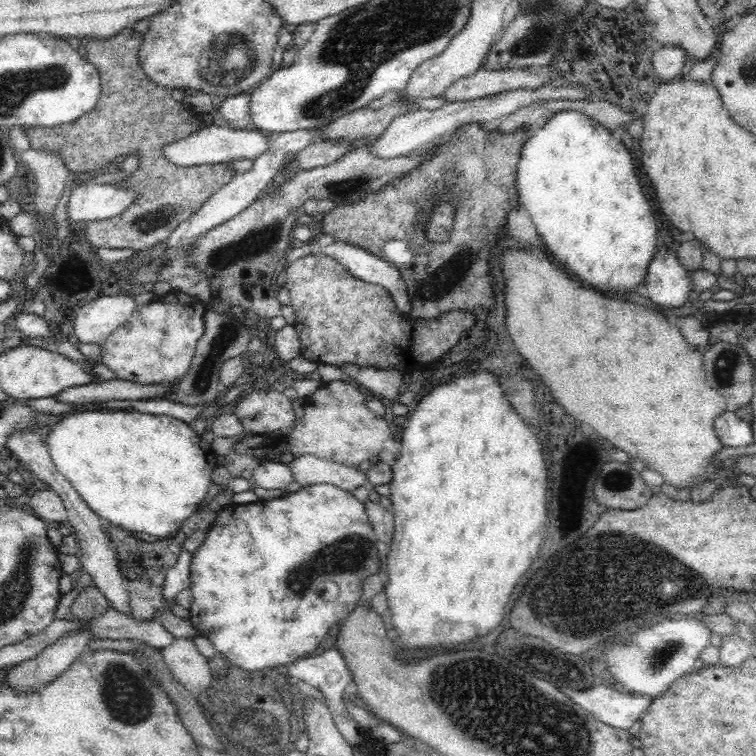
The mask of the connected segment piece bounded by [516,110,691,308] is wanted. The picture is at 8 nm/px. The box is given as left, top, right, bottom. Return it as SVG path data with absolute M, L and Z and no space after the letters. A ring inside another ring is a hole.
M566 110L556 113L550 121L545 122L541 129L536 131L536 134L529 134L526 142L523 144L519 156L519 163L516 173L516 187L519 196L519 202L530 213L530 218L537 233L542 236L544 246L548 248L548 252L566 266L566 270L588 284L596 284L598 292L610 292L610 290L622 290L622 292L632 292L638 284L645 280L643 283L646 285L647 294L650 302L658 304L661 307L678 308L684 305L689 299L688 295L691 291L691 284L689 278L689 271L682 266L682 263L677 258L677 255L670 252L668 249L657 250L660 243L658 231L656 229L656 218L650 209L650 204L644 196L640 182L634 173L634 164L632 163L631 147L627 140L615 140L612 137L612 132L604 128L602 124L584 115L580 112Z

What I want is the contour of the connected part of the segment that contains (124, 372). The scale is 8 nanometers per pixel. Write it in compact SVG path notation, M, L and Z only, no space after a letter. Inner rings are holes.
M172 290L168 294L158 297L157 300L153 300L151 303L137 306L132 316L128 319L128 322L119 326L110 336L108 336L108 338L106 338L106 342L101 346L101 356L98 361L101 362L101 364L106 364L112 372L116 372L118 379L138 384L168 384L168 382L173 382L174 386L176 386L184 378L186 372L188 372L188 367L191 365L191 360L195 353L195 344L198 342L199 338L203 336L205 329L203 314L206 313L206 310L206 304L200 302L199 298L196 298L195 295L186 294L182 290Z

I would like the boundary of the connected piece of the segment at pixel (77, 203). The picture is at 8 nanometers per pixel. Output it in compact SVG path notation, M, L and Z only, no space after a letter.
M111 184L73 185L67 203L69 220L74 222L94 222L119 215L137 197L131 186Z

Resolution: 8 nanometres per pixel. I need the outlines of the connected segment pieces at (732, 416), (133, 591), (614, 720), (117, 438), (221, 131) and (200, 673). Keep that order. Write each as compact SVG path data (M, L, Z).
M727 409L715 420L714 429L724 447L732 449L754 443L749 423L742 421L735 412Z
M137 579L126 582L130 613L140 621L154 620L156 613L169 607L163 600L161 588L154 588L148 579Z
M606 683L586 690L573 690L564 686L559 689L592 714L596 721L624 731L628 731L642 718L643 712L651 703L648 697L630 695L607 686Z
M86 406L86 408L62 415L59 419L56 418L56 422L47 429L45 435L45 446L58 473L64 476L66 481L78 491L84 503L100 520L103 522L112 522L112 524L122 526L122 528L132 530L132 532L144 532L144 534L158 536L158 538L164 538L164 536L168 536L168 534L172 534L172 532L178 530L181 524L198 509L199 504L204 500L208 492L208 487L212 484L212 472L217 466L211 446L206 444L206 442L202 442L201 436L195 434L195 431L188 423L166 414L155 415L140 413L139 411L120 412L120 410L112 410L110 412L110 410L98 410L98 408L88 408Z
M218 125L203 126L198 132L166 144L162 148L164 159L179 167L228 163L233 160L252 160L268 150L271 139L262 135L256 128L236 130Z
M179 638L170 646L160 650L166 666L184 685L184 688L197 697L211 685L212 673L207 658L196 650L192 638Z

